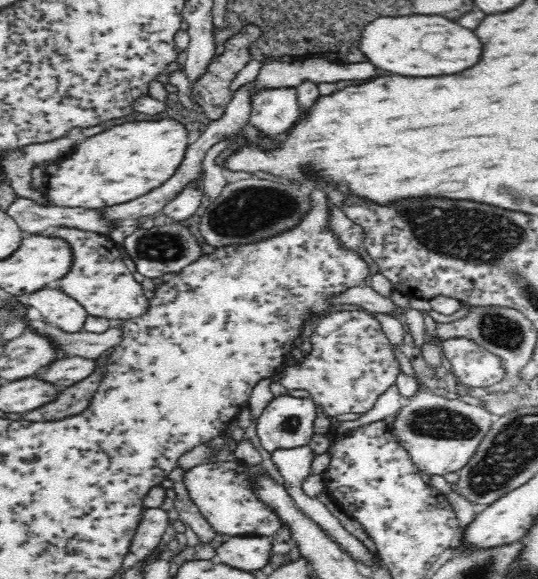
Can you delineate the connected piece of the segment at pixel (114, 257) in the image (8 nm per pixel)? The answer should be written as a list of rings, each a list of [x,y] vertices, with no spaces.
[[[51,228],[43,234],[61,236],[69,244],[73,244],[75,266],[55,286],[59,286],[61,290],[65,290],[65,294],[69,294],[71,298],[81,302],[89,316],[107,318],[107,320],[109,318],[131,320],[131,318],[145,316],[149,312],[151,298],[147,296],[147,292],[143,292],[143,286],[133,280],[133,274],[129,272],[129,268],[123,262],[125,252],[121,250],[119,244],[111,242],[109,236],[99,236],[95,232],[85,232],[85,230],[77,230],[77,228]]]

